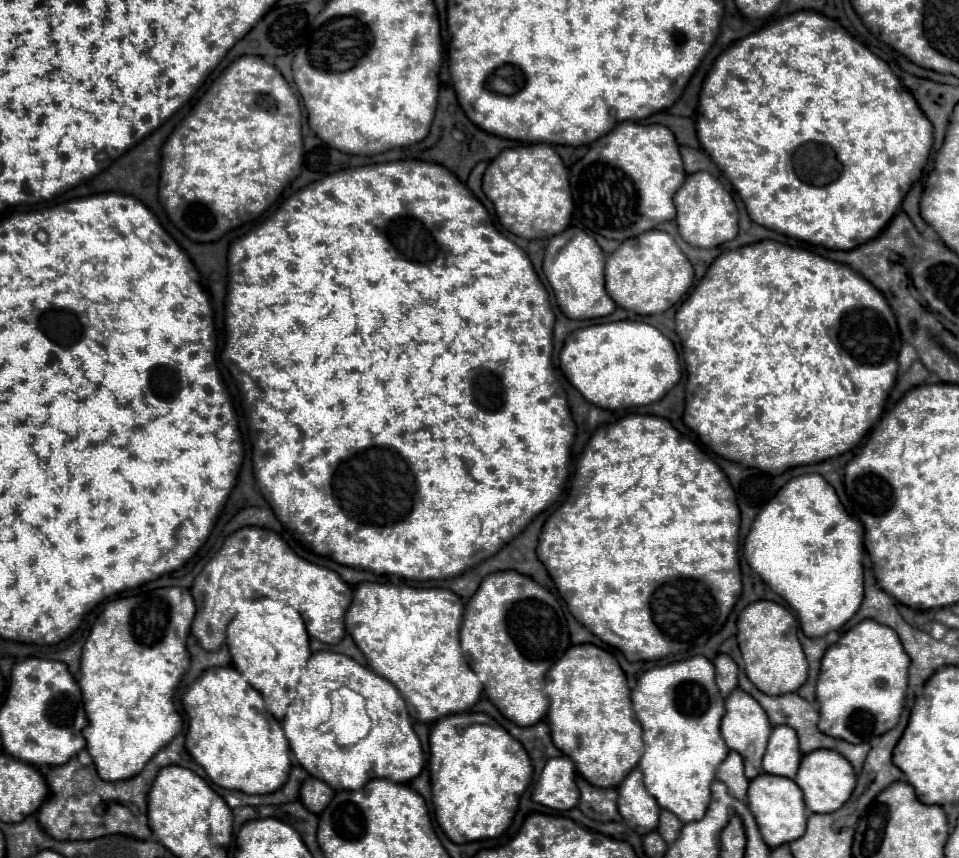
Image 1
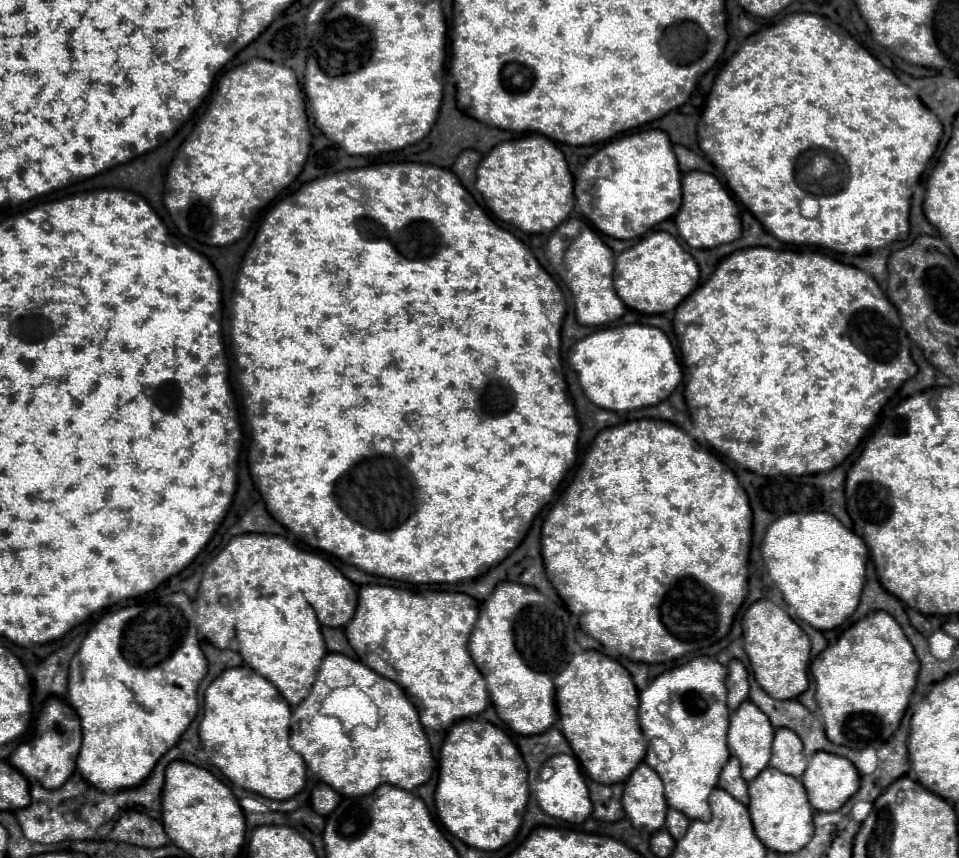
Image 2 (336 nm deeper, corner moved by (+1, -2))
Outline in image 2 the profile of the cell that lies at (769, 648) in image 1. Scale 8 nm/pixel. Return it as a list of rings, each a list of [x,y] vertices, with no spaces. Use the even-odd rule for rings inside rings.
[[[758,600],[754,602],[744,614],[742,620],[744,650],[752,662],[754,668],[754,676],[756,682],[776,700],[788,700],[788,698],[796,698],[800,696],[806,688],[808,688],[808,665],[810,664],[810,640],[806,636],[806,632],[782,610],[778,608],[774,602],[770,600]]]

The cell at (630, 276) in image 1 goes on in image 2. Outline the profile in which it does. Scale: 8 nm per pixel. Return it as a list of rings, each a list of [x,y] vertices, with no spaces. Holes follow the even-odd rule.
[[[664,230],[653,231],[636,246],[624,250],[616,258],[614,286],[622,302],[638,312],[666,312],[674,310],[684,296],[693,292],[700,279],[700,270],[694,258],[685,252],[678,241]]]

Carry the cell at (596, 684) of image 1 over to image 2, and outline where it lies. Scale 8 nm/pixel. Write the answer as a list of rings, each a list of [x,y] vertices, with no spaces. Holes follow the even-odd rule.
[[[584,650],[556,675],[554,684],[560,730],[572,746],[582,770],[600,784],[626,780],[648,752],[648,740],[636,716],[639,691],[628,670],[600,652]]]

